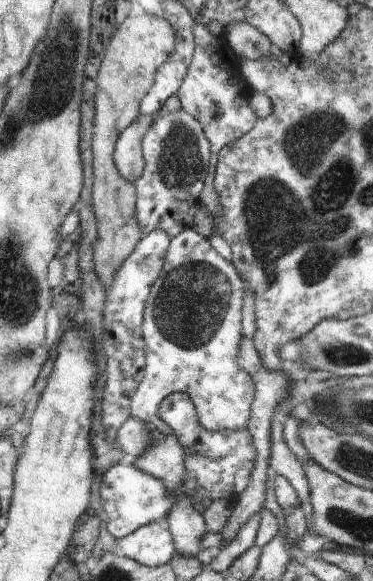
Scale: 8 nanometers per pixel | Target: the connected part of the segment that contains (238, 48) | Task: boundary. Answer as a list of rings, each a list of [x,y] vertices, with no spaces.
[[[245,20],[226,26],[223,37],[227,46],[241,59],[260,60],[275,52],[270,39]]]

